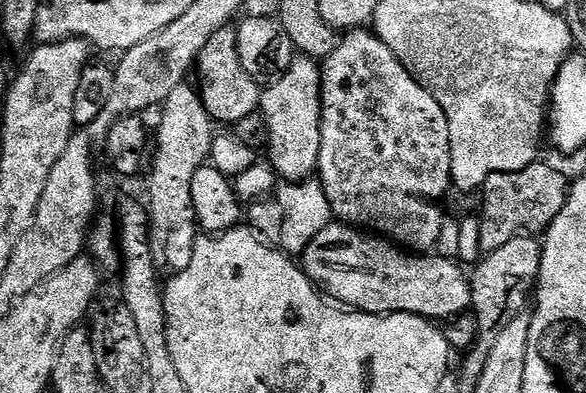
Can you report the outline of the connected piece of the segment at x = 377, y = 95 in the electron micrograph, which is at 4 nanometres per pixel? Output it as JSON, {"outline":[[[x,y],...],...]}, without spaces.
{"outline":[[[352,29],[346,32],[336,42],[333,53],[329,53],[329,57],[322,60],[321,70],[323,72],[323,108],[321,109],[321,157],[317,179],[325,189],[325,197],[329,197],[332,216],[338,222],[360,228],[364,232],[378,233],[412,253],[434,252],[438,248],[441,229],[445,222],[443,207],[439,202],[446,197],[447,187],[449,191],[452,186],[449,121],[445,117],[445,109],[441,109],[441,105],[437,105],[435,98],[410,75],[405,65],[401,65],[401,61],[392,53],[389,45],[382,43],[378,35],[367,29]]]}

